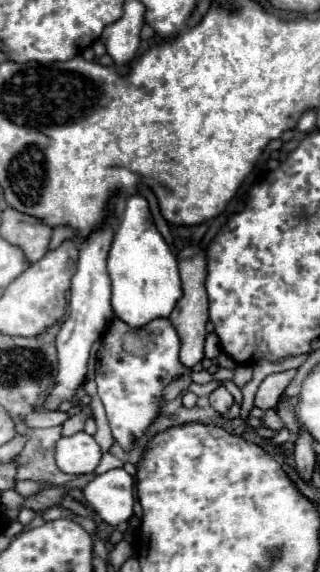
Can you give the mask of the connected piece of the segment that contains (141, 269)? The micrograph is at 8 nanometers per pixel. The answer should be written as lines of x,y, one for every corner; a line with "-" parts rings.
134,194
124,202
116,236
108,254
108,274
112,280
112,310
130,328
142,328
154,318
168,318
182,298
178,262
152,222
144,196

